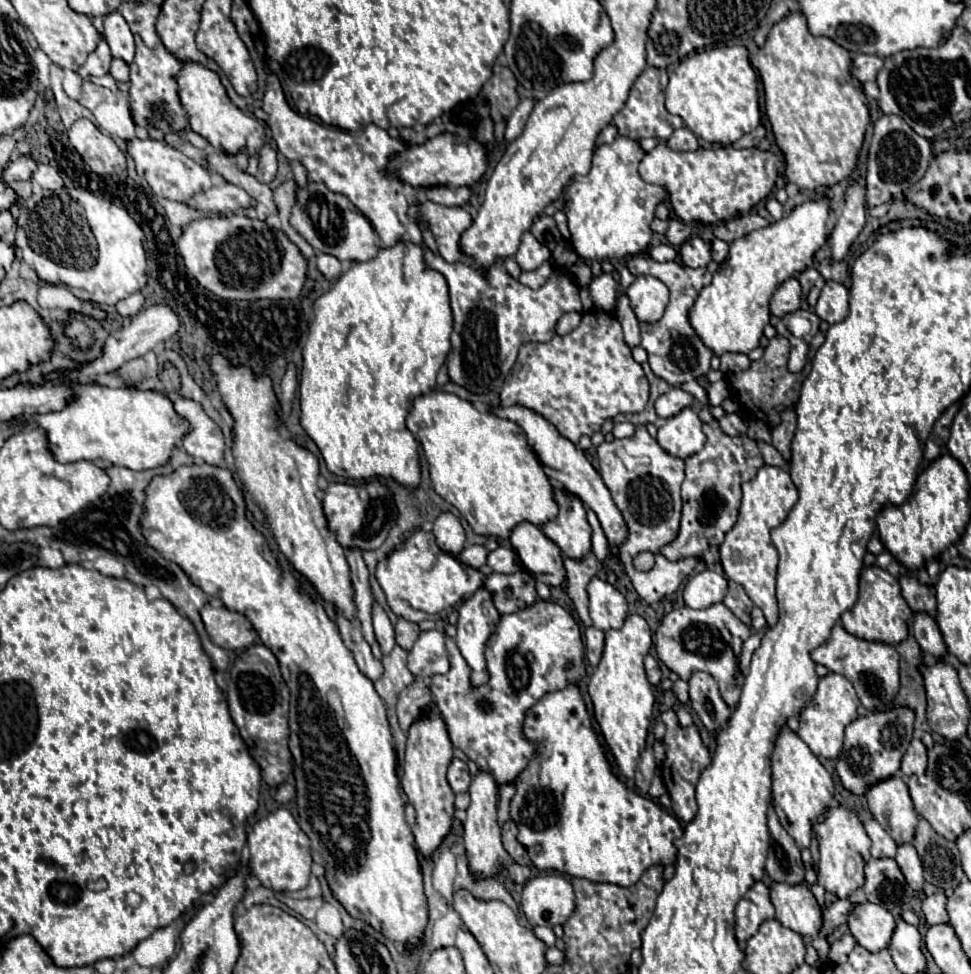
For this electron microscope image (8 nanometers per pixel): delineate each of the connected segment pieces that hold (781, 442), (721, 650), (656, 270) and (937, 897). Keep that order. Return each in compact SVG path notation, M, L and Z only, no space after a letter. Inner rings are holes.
M786 409L786 413L782 413L782 421L778 427L772 429L772 445L778 449L778 453L790 461L792 459L792 437L796 433L796 413L794 409Z
M714 603L702 611L694 611L690 607L674 609L660 621L654 645L658 651L658 659L682 681L688 681L694 671L704 671L712 675L718 683L722 699L730 709L734 709L738 705L740 691L736 691L738 663L732 651L732 633L726 625L730 619L734 619L734 613L724 603Z
M640 253L628 261L628 269L644 269L644 273L658 277L668 289L670 289L670 303L666 307L666 313L660 321L654 323L640 323L642 333L642 347L648 351L648 363L656 377L664 379L670 385L682 385L690 379L702 379L710 371L710 359L712 351L704 345L704 341L698 337L694 327L690 325L688 311L694 305L694 299L702 291L704 285L712 281L712 275L706 269L690 269L680 267L674 261L658 263L648 253Z
M936 891L934 895L924 897L924 899L922 899L922 913L924 913L928 925L948 923L948 913L946 913L946 895L944 895L942 891Z

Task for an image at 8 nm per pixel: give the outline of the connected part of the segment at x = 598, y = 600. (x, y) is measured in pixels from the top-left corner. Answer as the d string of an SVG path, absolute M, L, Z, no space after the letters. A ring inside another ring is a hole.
M596 575L590 579L586 591L590 597L590 619L594 627L602 631L618 629L628 615L628 601L624 595L614 585Z

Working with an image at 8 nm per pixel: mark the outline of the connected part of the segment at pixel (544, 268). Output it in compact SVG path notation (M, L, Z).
M544 261L538 269L534 269L534 271L524 271L524 273L518 277L518 281L520 281L522 285L530 287L530 289L538 289L538 287L550 277L550 273L552 273L552 263L550 263L550 261Z

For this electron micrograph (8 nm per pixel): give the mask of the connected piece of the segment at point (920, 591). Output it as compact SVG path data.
M902 575L900 587L902 587L902 597L906 599L906 603L910 605L912 611L926 611L930 615L936 613L934 591L928 585L922 585L916 577Z

